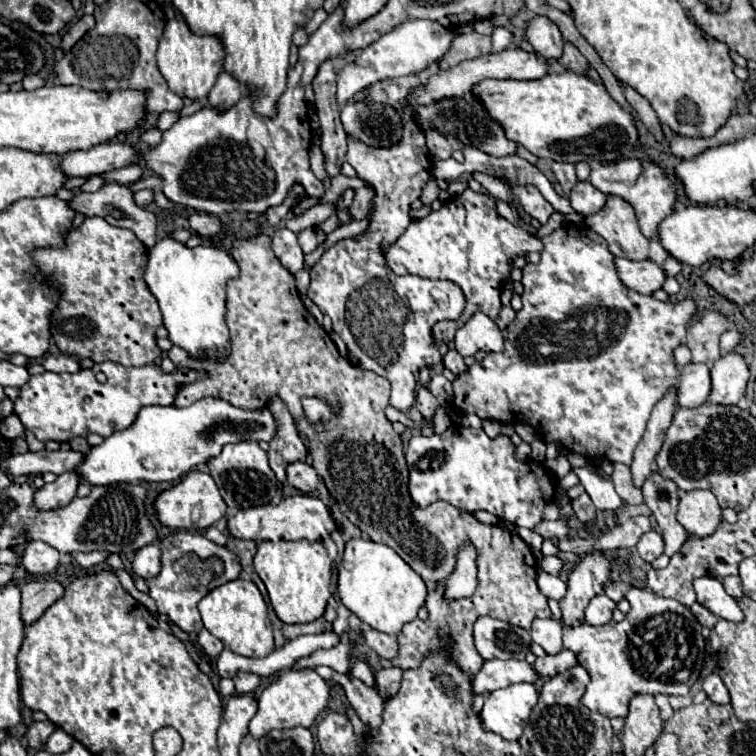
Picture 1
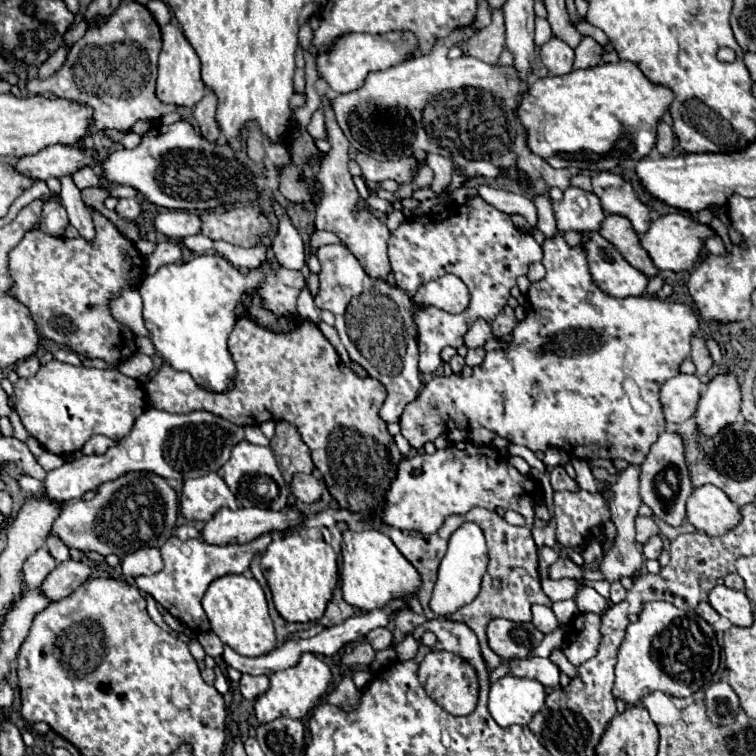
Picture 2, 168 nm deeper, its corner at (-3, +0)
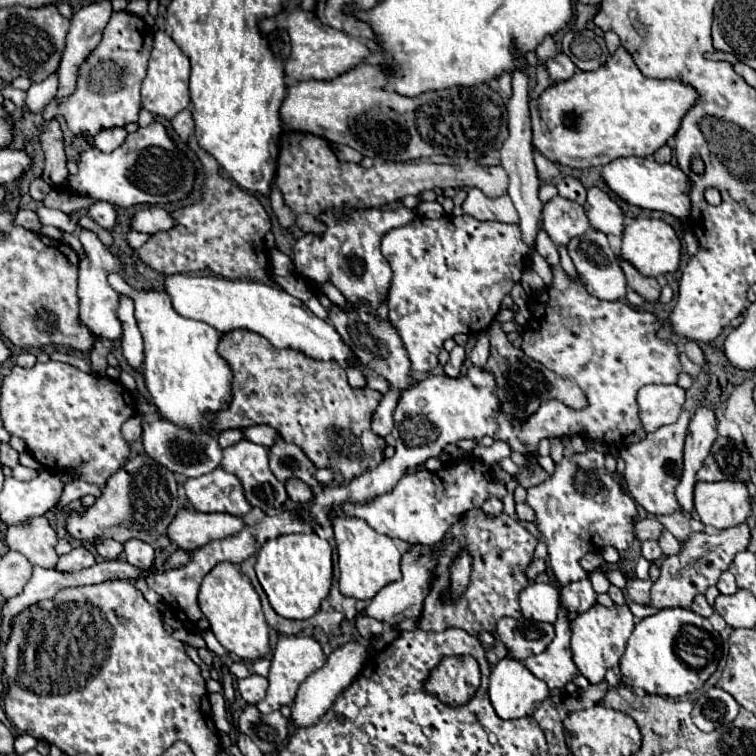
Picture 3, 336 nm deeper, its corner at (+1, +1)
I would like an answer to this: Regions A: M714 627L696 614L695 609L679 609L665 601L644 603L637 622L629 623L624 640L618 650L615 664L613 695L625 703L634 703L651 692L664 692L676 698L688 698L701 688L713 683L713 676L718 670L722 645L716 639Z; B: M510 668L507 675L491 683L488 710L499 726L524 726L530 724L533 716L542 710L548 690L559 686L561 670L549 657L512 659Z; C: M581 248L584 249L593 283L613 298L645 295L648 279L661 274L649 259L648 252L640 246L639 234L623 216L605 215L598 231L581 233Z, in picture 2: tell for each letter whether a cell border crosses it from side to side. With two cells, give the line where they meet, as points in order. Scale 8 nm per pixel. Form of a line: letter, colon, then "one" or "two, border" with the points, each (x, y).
A: one
B: two, border (509, 673), (537, 679), (548, 689)
C: two, border (598, 231), (629, 263), (648, 278)

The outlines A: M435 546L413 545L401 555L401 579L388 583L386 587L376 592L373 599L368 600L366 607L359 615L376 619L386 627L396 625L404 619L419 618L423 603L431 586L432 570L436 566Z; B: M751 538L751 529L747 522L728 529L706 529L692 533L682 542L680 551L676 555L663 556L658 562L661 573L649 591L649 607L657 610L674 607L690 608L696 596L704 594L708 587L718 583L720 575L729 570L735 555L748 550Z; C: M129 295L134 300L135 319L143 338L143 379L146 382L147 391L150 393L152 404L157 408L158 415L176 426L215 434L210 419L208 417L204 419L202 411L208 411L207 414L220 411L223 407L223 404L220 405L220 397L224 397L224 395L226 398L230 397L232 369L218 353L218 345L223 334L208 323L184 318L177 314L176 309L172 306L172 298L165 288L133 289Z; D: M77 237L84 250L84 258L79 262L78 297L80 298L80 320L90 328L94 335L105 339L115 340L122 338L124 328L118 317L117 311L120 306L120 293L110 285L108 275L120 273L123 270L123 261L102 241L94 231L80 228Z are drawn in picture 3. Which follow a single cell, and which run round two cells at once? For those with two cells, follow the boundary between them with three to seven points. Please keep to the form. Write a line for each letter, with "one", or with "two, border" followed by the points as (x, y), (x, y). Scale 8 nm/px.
A: one
B: one
C: one
D: one

